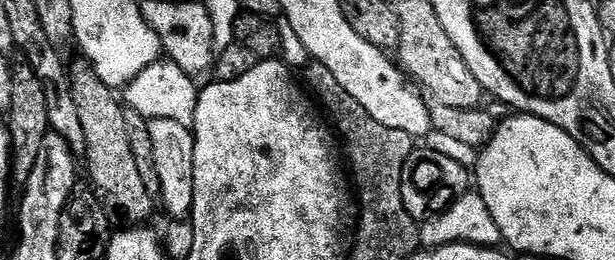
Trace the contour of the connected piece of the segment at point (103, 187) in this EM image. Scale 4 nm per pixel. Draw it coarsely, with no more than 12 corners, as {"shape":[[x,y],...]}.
{"shape":[[86,59],[69,65],[98,199],[144,224],[155,199],[139,175],[125,107]]}

